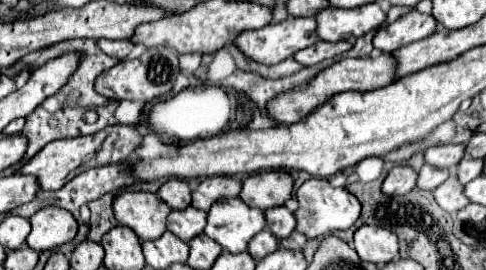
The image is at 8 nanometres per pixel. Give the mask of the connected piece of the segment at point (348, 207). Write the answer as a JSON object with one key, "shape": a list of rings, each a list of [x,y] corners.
{"shape":[[[323,178],[305,180],[297,190],[297,200],[299,200],[299,210],[295,212],[297,232],[305,234],[307,240],[327,236],[335,230],[347,230],[361,216],[361,202],[347,188],[333,188],[329,180]]]}

